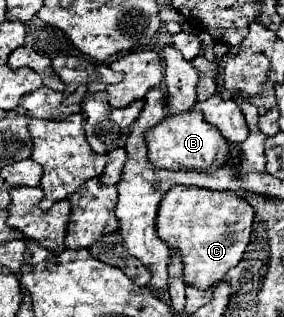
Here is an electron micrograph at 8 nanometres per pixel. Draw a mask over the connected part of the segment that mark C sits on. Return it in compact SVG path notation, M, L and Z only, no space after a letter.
M171 187L159 203L157 235L175 249L183 261L183 279L197 289L209 289L235 267L249 245L253 209L233 191L211 191L199 187Z

